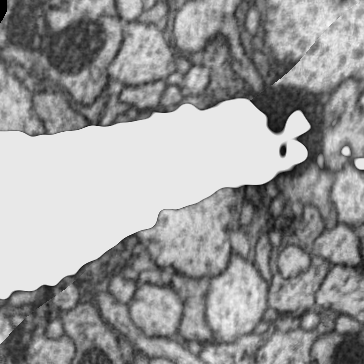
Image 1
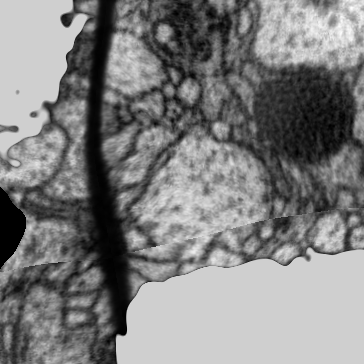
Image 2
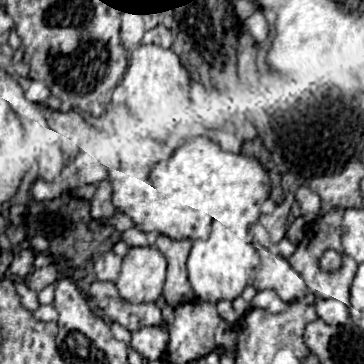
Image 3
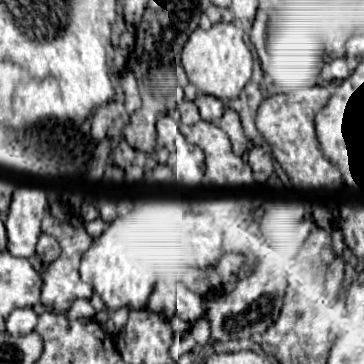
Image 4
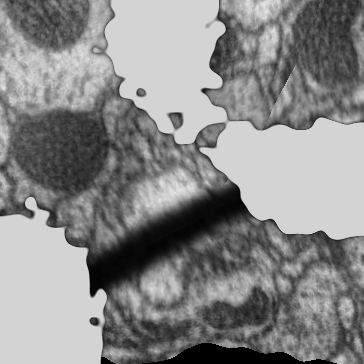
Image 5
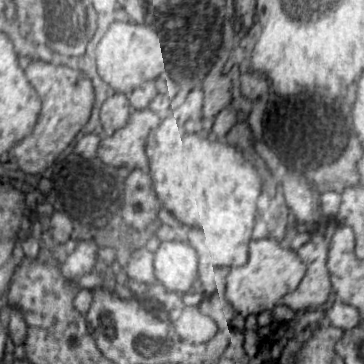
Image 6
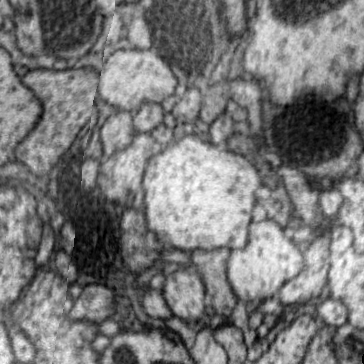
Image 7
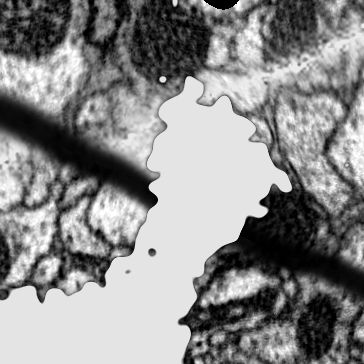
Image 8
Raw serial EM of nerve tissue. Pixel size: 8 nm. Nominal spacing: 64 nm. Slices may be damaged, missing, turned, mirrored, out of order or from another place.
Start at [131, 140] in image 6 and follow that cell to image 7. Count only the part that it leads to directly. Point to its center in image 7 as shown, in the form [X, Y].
[121, 178]

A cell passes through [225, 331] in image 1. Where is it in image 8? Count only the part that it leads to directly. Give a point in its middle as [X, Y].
[120, 205]

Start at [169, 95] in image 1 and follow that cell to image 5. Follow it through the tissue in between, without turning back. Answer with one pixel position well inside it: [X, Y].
[206, 170]

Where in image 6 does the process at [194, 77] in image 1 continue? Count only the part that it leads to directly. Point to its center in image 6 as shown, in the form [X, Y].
[188, 111]

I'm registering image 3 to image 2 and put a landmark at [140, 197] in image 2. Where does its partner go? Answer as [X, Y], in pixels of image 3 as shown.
[111, 189]

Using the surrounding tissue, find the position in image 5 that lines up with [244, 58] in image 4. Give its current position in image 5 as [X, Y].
[259, 115]

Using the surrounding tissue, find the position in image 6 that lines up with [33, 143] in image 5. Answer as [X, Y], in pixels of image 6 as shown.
[331, 126]

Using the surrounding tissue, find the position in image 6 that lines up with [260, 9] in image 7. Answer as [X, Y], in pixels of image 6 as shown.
[270, 6]

